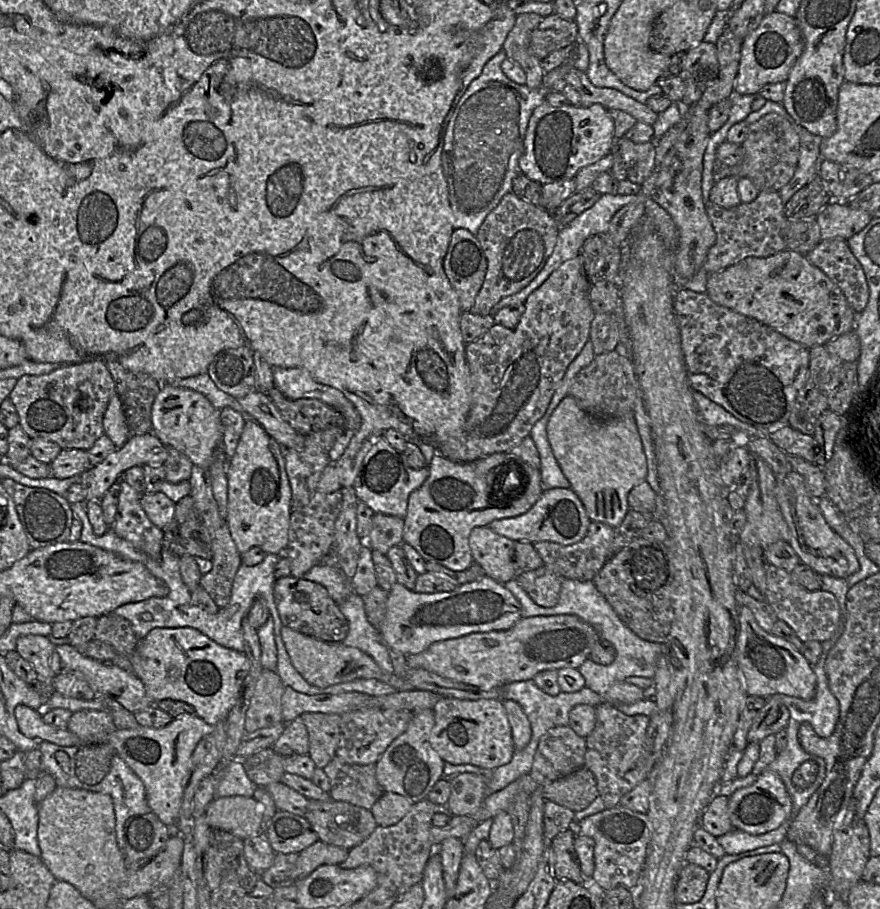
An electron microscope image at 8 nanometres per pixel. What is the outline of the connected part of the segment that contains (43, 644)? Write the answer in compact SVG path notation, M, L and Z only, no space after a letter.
M40 635L18 637L15 651L27 660L41 680L51 681L56 673L52 670L52 656L56 653L53 638Z

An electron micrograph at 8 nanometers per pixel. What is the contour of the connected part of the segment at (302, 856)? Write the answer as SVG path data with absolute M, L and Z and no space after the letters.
M316 841L298 853L291 878L296 885L321 865L339 865L346 860L349 849Z

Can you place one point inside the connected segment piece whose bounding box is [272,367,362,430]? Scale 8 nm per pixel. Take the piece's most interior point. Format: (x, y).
(294, 383)

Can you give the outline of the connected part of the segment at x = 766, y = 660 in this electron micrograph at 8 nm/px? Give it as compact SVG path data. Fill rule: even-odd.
M738 607L739 634L737 638L737 662L750 696L770 697L789 695L811 700L816 692L816 675L813 666L790 642L766 632L757 623L752 611Z

